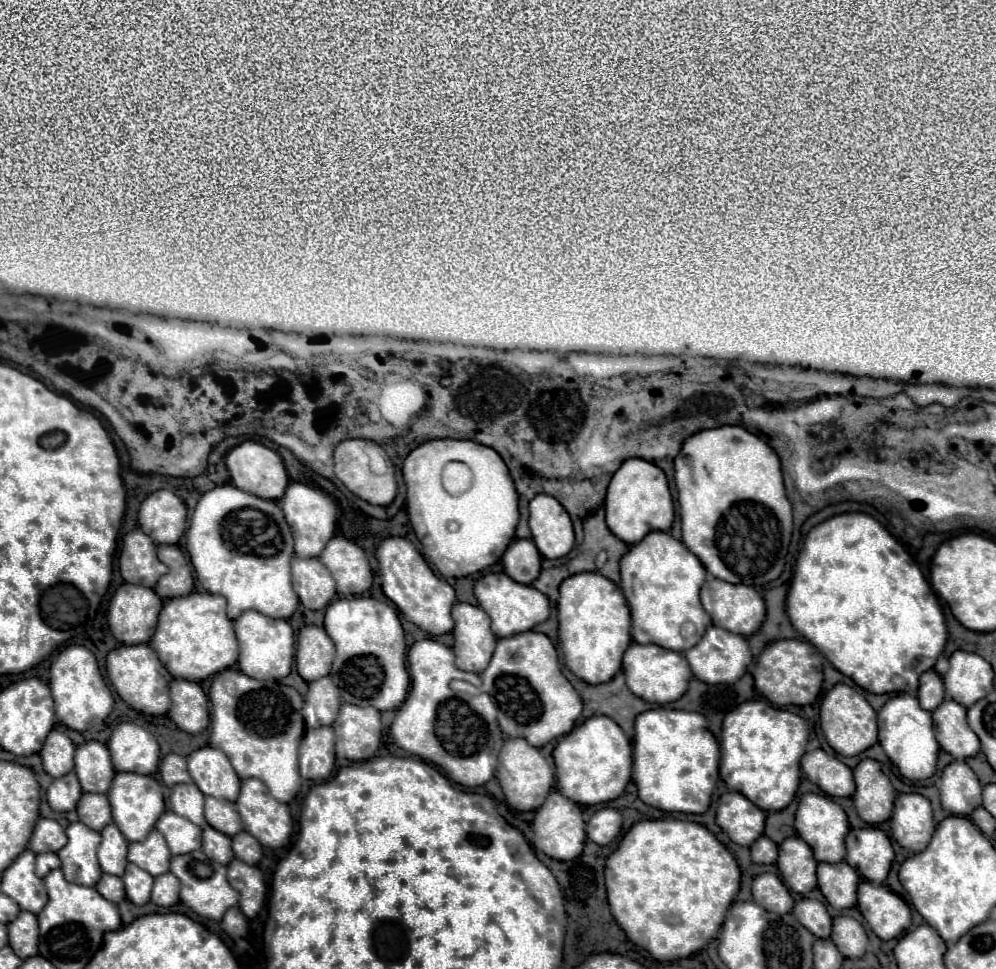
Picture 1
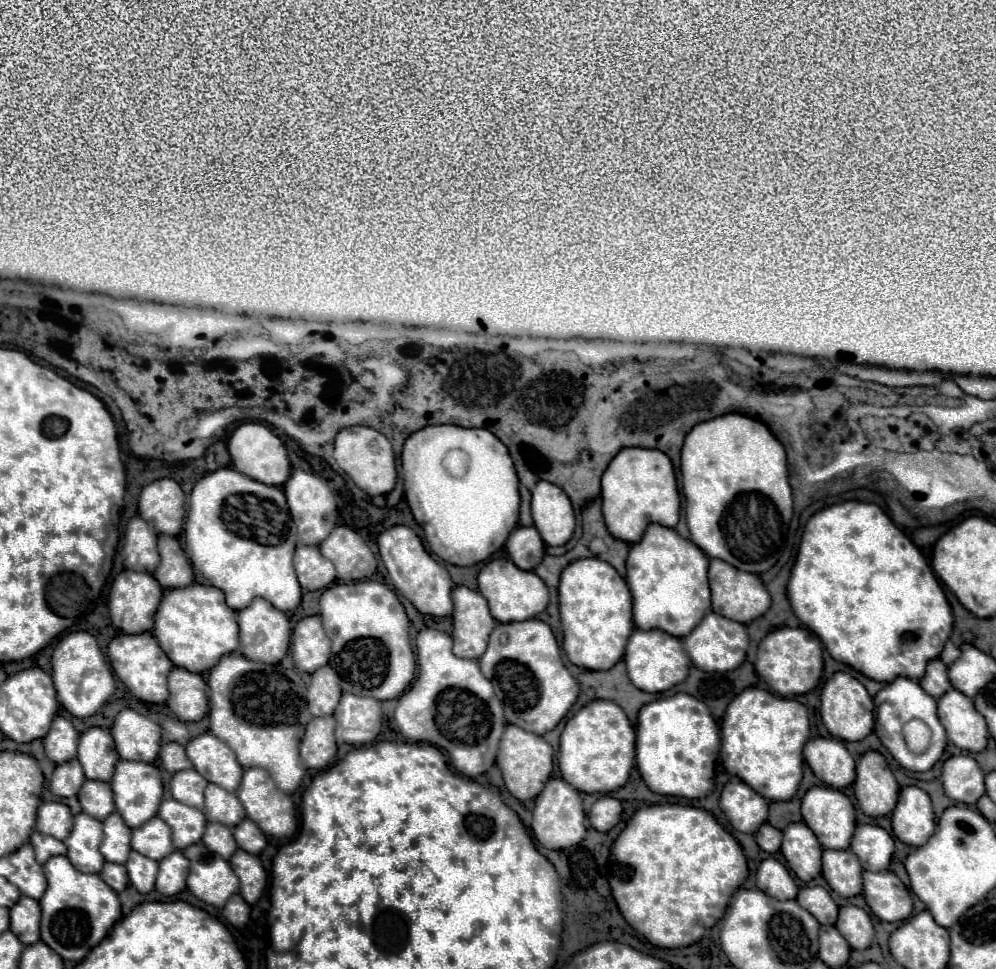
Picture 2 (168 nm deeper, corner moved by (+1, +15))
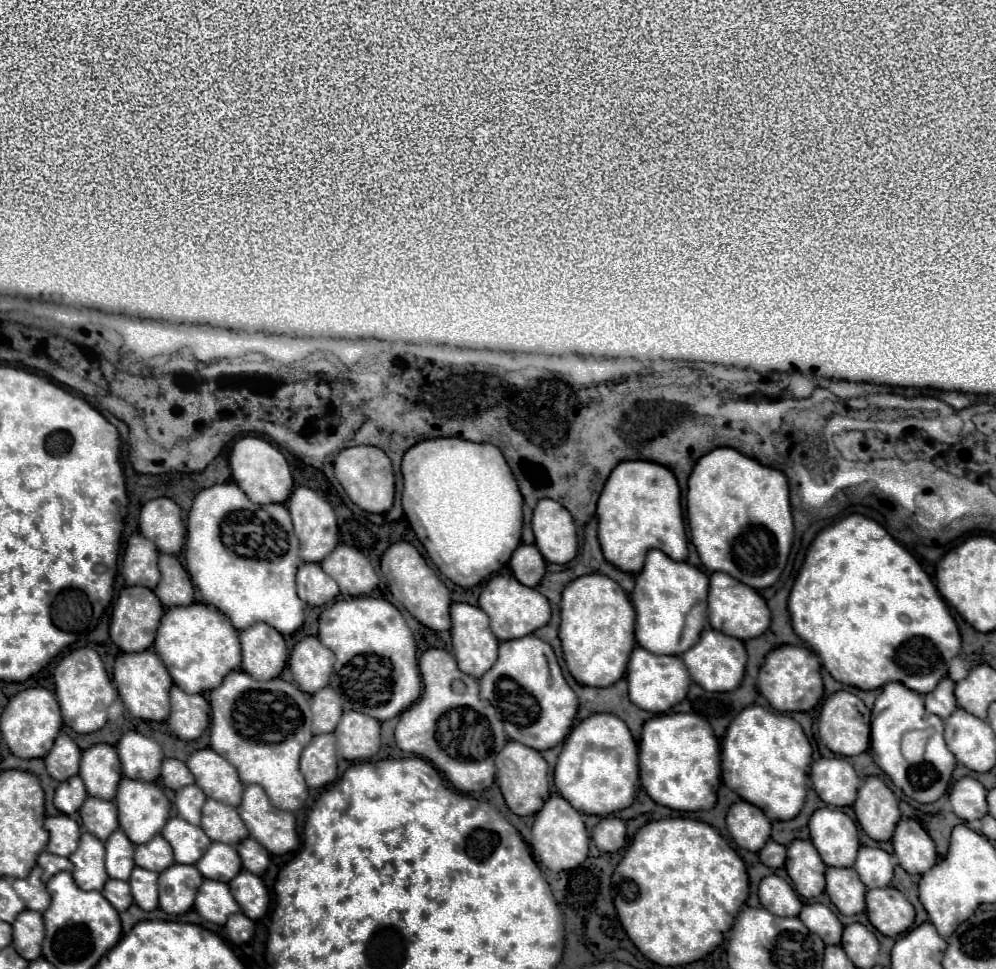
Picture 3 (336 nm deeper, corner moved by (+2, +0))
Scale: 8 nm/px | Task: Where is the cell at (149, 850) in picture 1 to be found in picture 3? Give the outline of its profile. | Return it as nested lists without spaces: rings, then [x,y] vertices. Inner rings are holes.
[[[156,835],[152,841],[148,841],[144,845],[136,845],[134,859],[136,859],[138,867],[144,867],[154,873],[164,871],[174,863],[172,847],[162,835]]]

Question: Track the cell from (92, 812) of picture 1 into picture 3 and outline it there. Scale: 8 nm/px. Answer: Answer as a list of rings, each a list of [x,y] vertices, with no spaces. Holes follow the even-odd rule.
[[[88,797],[80,809],[82,827],[96,835],[100,841],[106,841],[112,831],[118,829],[118,817],[116,817],[116,805],[112,801]]]

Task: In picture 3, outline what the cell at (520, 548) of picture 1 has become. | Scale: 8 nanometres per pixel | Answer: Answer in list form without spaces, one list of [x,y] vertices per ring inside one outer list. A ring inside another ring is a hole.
[[[522,543],[512,553],[510,567],[512,567],[514,577],[526,587],[536,587],[540,583],[540,579],[544,577],[544,573],[546,573],[544,557],[540,555],[536,545],[528,545],[528,543]]]

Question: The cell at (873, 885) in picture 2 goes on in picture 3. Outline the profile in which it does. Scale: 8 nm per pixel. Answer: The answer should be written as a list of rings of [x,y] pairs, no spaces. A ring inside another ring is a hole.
[[[894,887],[868,889],[866,913],[870,923],[888,937],[896,937],[914,923],[914,907]]]

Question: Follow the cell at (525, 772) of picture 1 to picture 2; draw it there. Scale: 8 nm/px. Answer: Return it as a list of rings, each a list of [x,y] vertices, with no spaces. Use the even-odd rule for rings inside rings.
[[[509,724],[501,736],[499,742],[499,754],[497,754],[497,768],[503,774],[507,790],[517,798],[517,800],[531,800],[541,794],[545,788],[547,780],[551,778],[553,770],[553,748],[537,734],[525,732],[519,726]]]

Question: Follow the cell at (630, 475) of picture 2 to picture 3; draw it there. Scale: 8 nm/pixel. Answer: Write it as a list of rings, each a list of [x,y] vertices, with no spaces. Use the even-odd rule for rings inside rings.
[[[622,461],[610,473],[600,499],[598,499],[598,539],[604,551],[606,561],[616,565],[626,573],[638,573],[644,565],[646,551],[656,547],[670,555],[674,561],[684,561],[688,557],[686,551],[686,529],[680,509],[680,487],[676,477],[664,465],[652,461]]]

